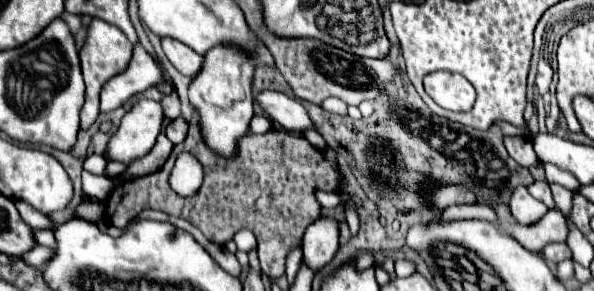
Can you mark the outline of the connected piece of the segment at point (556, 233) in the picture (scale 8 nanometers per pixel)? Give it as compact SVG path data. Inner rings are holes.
M495 205L497 215L501 217L501 225L499 229L505 231L507 235L515 237L525 249L539 253L545 245L549 243L565 243L569 227L567 227L567 219L561 211L553 209L547 211L547 215L529 227L523 227L515 221L515 217L511 215L509 209L505 209L505 205Z

